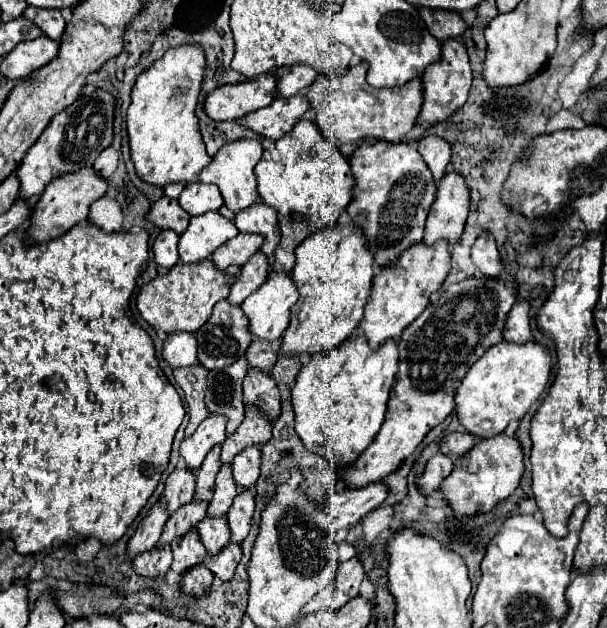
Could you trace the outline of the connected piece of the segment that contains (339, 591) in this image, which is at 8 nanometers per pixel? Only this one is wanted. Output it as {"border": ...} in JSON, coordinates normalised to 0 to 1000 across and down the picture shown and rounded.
{"border":[[[591,882],[572,895],[562,895],[552,914],[552,936],[549,936],[542,971],[558,971],[565,962],[585,952],[591,946],[591,930],[598,927],[601,917],[605,911],[591,892]]]}

